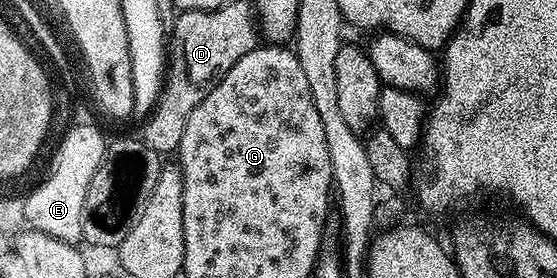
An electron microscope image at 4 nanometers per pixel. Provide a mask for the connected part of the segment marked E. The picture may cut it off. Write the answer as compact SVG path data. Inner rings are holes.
M74 123L49 161L45 181L30 196L24 197L24 223L43 234L51 234L51 238L77 244L83 230L83 202L87 198L87 186L91 186L91 178L95 178L95 170L99 170L106 147L107 139L95 125Z

